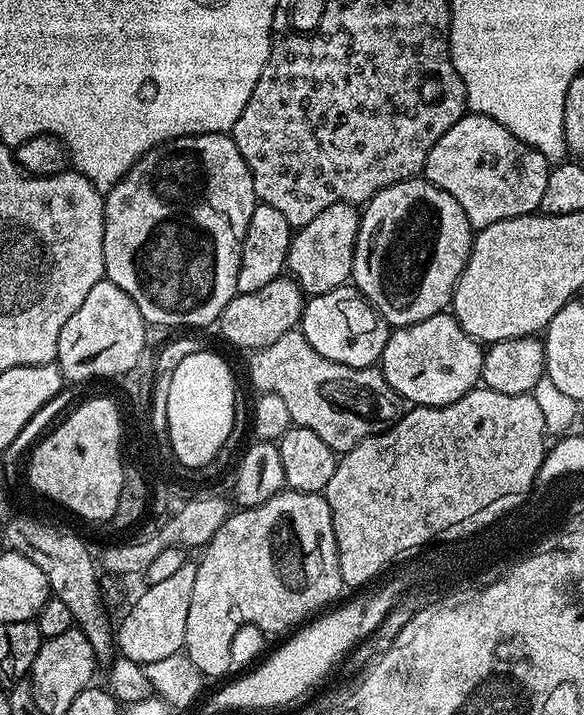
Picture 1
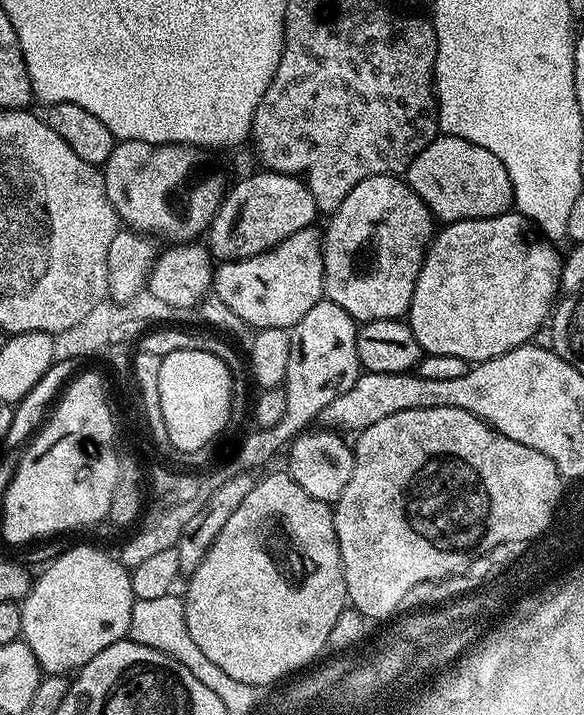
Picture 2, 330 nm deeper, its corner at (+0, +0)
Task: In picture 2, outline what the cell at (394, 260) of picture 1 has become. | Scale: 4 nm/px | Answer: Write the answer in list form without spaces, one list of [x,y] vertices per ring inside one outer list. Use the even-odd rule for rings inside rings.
[[[395,175],[390,176],[371,176],[362,182],[358,182],[358,186],[354,186],[350,190],[350,194],[346,194],[343,202],[336,207],[336,211],[331,213],[328,229],[322,232],[322,247],[324,249],[324,296],[329,300],[333,300],[338,306],[342,306],[342,310],[346,310],[346,314],[350,314],[353,320],[357,322],[367,322],[370,320],[398,320],[407,313],[408,307],[412,305],[412,295],[414,294],[414,286],[418,282],[418,274],[420,267],[424,261],[424,253],[434,235],[434,217],[428,211],[428,207],[420,201],[418,194],[414,189],[409,188],[403,179],[397,178]]]

